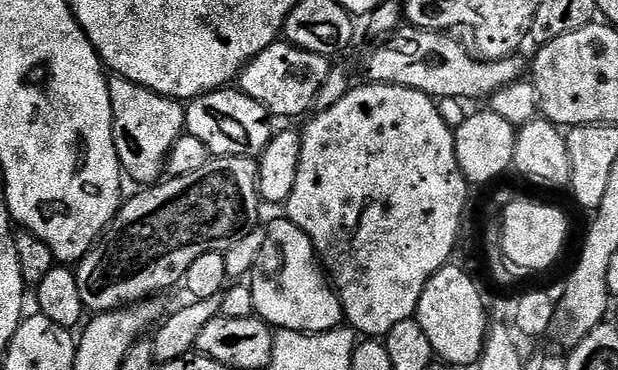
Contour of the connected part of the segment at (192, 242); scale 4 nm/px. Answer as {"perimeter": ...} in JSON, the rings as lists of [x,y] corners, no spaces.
{"perimeter":[[[212,157],[194,175],[182,175],[139,190],[137,197],[123,202],[117,217],[104,231],[96,246],[75,270],[78,291],[82,291],[85,310],[93,314],[113,313],[129,305],[155,298],[163,289],[179,286],[194,259],[207,253],[224,253],[247,233],[257,228],[260,217],[258,165],[250,157]]]}

